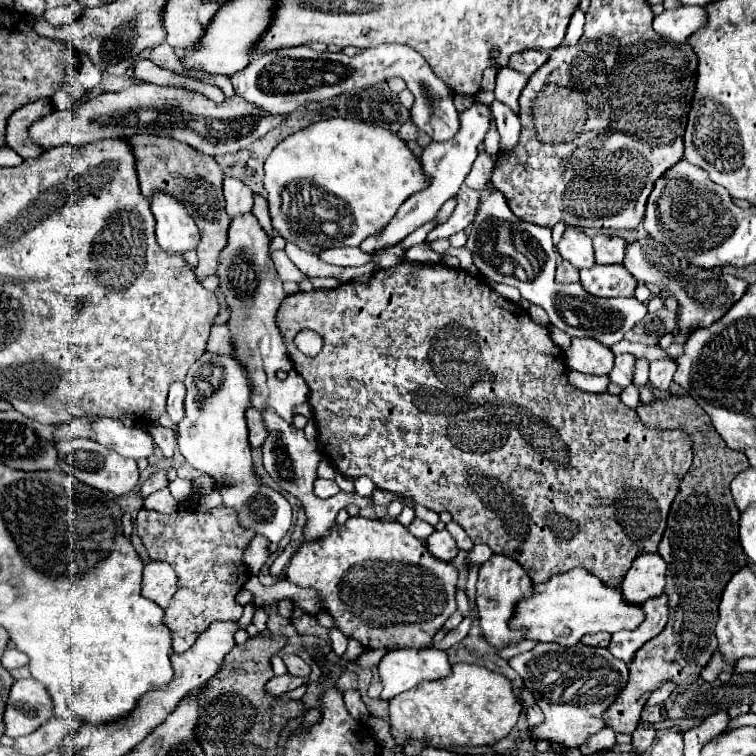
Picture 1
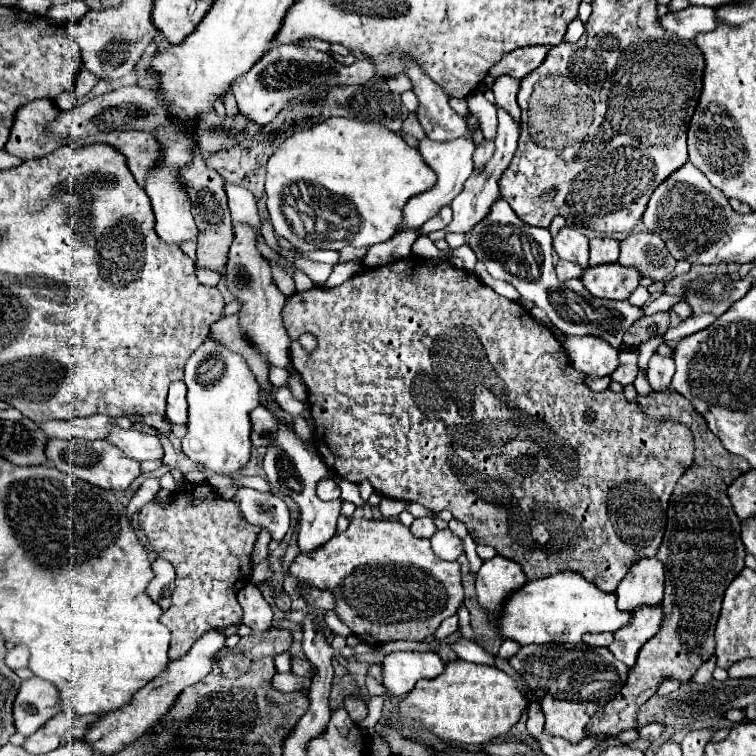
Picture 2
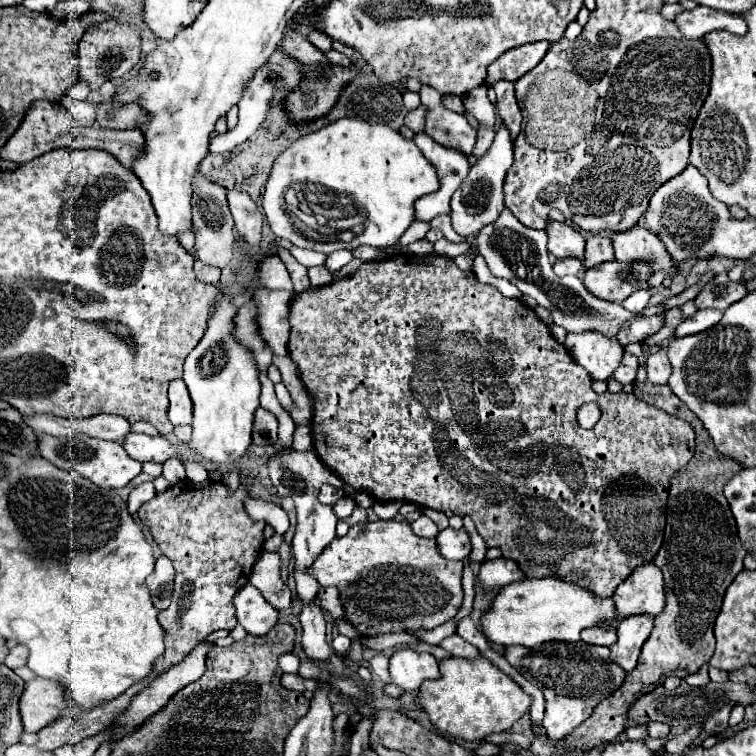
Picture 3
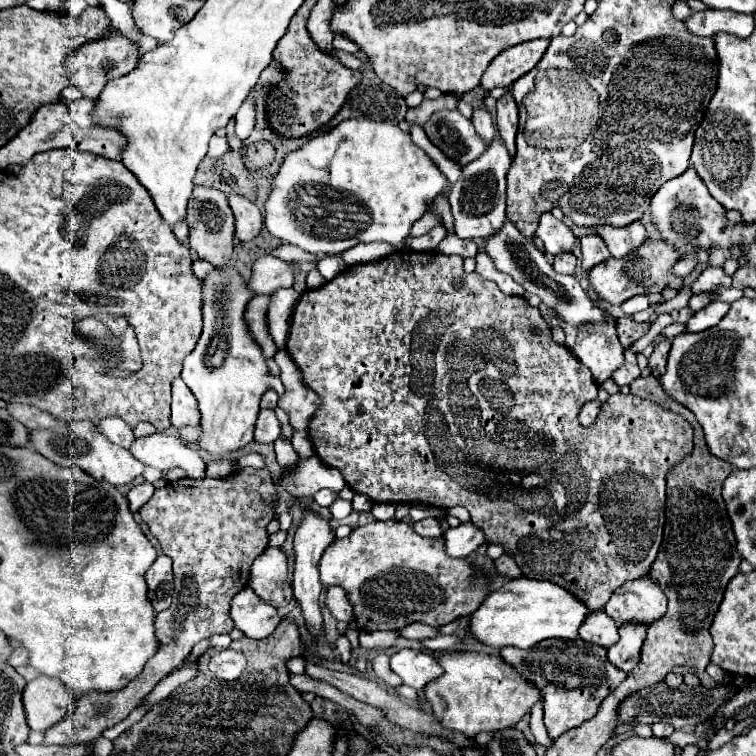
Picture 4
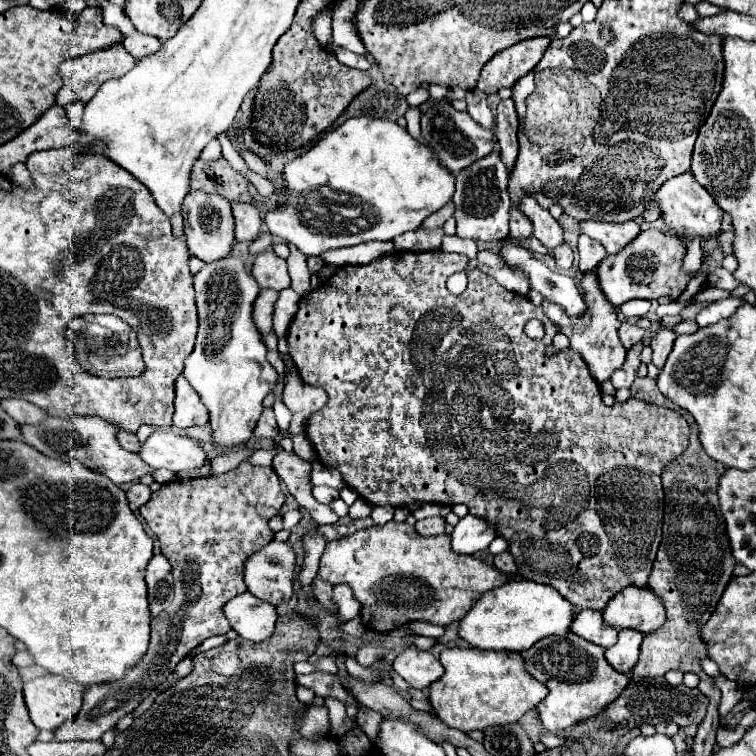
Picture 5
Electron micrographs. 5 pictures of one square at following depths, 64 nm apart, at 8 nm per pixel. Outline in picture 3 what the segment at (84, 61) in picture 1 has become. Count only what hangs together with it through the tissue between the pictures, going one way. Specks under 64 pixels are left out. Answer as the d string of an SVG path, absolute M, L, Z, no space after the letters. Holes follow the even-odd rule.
M78 80L68 92L66 92L68 96L72 96L72 98L76 98L76 100L86 100L86 96L90 94L90 86L86 84L86 80Z

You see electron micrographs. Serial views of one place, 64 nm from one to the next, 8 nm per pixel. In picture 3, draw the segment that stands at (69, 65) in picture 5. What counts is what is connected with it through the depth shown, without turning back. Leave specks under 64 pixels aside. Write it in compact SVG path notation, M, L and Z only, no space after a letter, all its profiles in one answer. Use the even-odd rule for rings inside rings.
M106 20L88 28L80 40L80 72L78 78L90 82L90 88L96 90L102 82L126 76L140 60L140 46L142 46L142 30L130 22Z

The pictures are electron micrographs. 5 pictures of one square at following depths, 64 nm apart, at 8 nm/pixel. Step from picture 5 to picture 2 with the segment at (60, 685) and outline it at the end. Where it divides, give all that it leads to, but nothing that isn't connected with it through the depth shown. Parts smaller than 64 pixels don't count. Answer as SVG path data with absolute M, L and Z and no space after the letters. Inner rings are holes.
M30 678L20 684L12 706L18 734L30 736L58 712L60 700L56 700L56 688L52 688L52 684L40 678Z

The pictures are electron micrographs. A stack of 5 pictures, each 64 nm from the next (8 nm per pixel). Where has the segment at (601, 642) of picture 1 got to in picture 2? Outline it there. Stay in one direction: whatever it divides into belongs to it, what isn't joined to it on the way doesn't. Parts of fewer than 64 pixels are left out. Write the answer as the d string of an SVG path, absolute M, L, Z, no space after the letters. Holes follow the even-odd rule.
M600 632L600 634L588 634L582 638L584 644L588 646L610 646L614 640L614 636L610 632Z

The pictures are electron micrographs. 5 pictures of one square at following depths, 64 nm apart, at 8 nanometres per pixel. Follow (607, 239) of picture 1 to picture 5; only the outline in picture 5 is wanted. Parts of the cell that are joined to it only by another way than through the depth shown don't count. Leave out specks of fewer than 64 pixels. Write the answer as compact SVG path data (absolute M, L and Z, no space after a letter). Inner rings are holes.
M582 234L580 242L578 242L578 268L588 274L596 268L596 264L600 264L600 260L604 260L608 254L604 250L604 246L596 240L592 240L590 236Z

